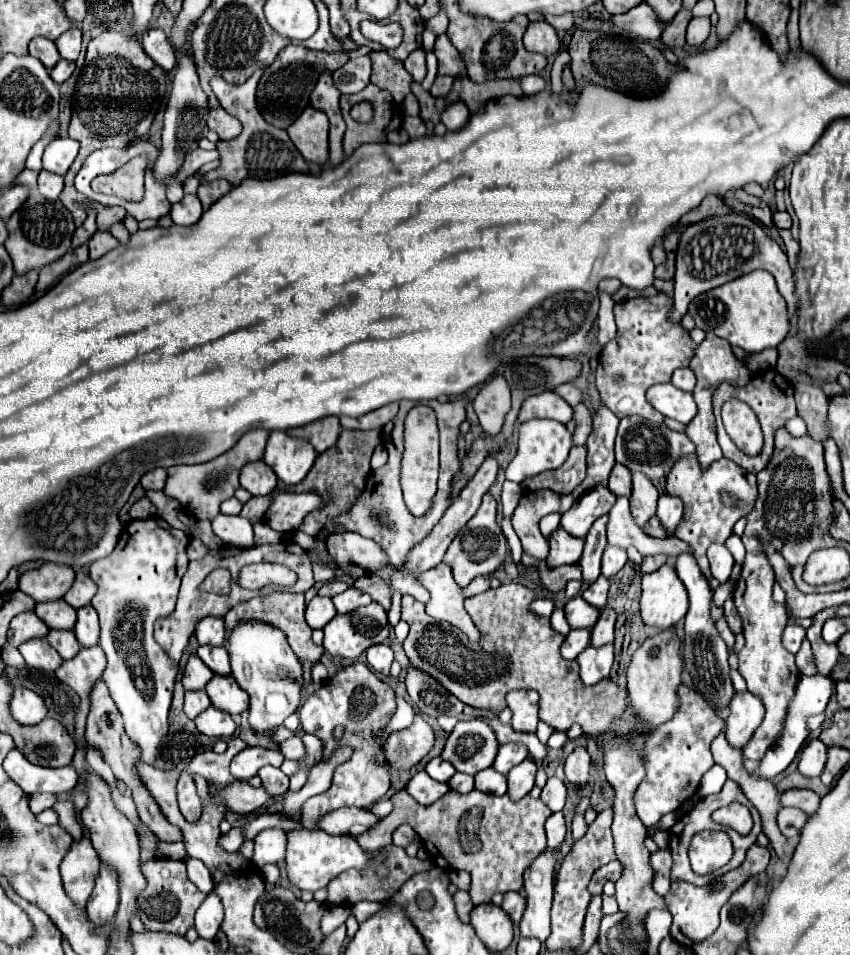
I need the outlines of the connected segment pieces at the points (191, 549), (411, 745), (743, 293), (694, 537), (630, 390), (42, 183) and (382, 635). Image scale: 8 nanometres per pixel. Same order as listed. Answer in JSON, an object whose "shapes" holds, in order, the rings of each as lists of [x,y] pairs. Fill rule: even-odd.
{"shapes":[[[[192,539],[190,545],[188,545],[188,557],[190,559],[198,559],[198,557],[204,557],[208,553],[208,549],[204,547],[204,543],[200,539]]],[[[416,715],[414,723],[408,729],[396,731],[388,737],[384,751],[386,751],[386,759],[390,761],[392,767],[410,769],[422,757],[428,755],[432,745],[434,745],[432,727],[420,715]]],[[[754,271],[718,289],[698,295],[688,313],[694,317],[696,327],[726,339],[730,345],[742,347],[746,353],[758,353],[778,347],[790,333],[788,307],[776,289],[776,281],[766,271]]],[[[686,455],[686,457],[680,457],[674,463],[674,467],[670,469],[670,473],[666,475],[666,491],[670,495],[680,497],[684,503],[684,517],[678,523],[678,529],[674,535],[678,539],[686,541],[694,549],[694,557],[696,557],[704,577],[712,579],[708,559],[706,559],[706,549],[710,543],[724,543],[732,535],[734,523],[752,511],[752,505],[758,499],[756,477],[746,475],[742,471],[742,467],[738,467],[734,461],[728,461],[728,459],[714,461],[714,465],[710,465],[710,469],[702,469],[698,465],[696,455]],[[722,491],[726,491],[728,495],[732,495],[736,499],[734,507],[728,507],[722,503]]],[[[666,293],[652,297],[634,297],[614,305],[614,317],[618,325],[618,337],[600,351],[600,363],[596,367],[596,387],[606,407],[616,417],[640,415],[654,423],[664,423],[664,415],[658,413],[646,401],[648,385],[670,381],[674,369],[688,367],[696,353],[696,343],[680,321],[670,319],[672,299]]],[[[40,171],[40,175],[38,175],[38,191],[46,199],[50,199],[50,201],[58,199],[62,189],[64,189],[64,177],[60,177],[56,173],[50,173],[50,171]]],[[[378,603],[364,605],[354,613],[336,615],[324,625],[324,649],[330,655],[358,657],[370,645],[378,645],[388,639],[390,625],[386,611]]]]}

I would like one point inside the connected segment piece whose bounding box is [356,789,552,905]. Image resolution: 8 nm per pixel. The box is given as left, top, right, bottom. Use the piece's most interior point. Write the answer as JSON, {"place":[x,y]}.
{"place":[511,833]}

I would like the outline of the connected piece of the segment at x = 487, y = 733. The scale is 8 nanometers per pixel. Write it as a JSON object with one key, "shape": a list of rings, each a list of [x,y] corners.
{"shape":[[[470,719],[456,723],[450,733],[442,759],[450,761],[456,771],[476,775],[482,769],[492,767],[498,753],[498,739],[490,725],[482,719]]]}

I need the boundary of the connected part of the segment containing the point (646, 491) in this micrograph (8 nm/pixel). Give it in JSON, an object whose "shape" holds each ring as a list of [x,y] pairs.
{"shape":[[[634,473],[632,485],[634,487],[632,487],[632,495],[630,495],[630,511],[632,511],[632,517],[638,523],[638,527],[644,527],[646,521],[656,513],[658,489],[642,473]]]}

